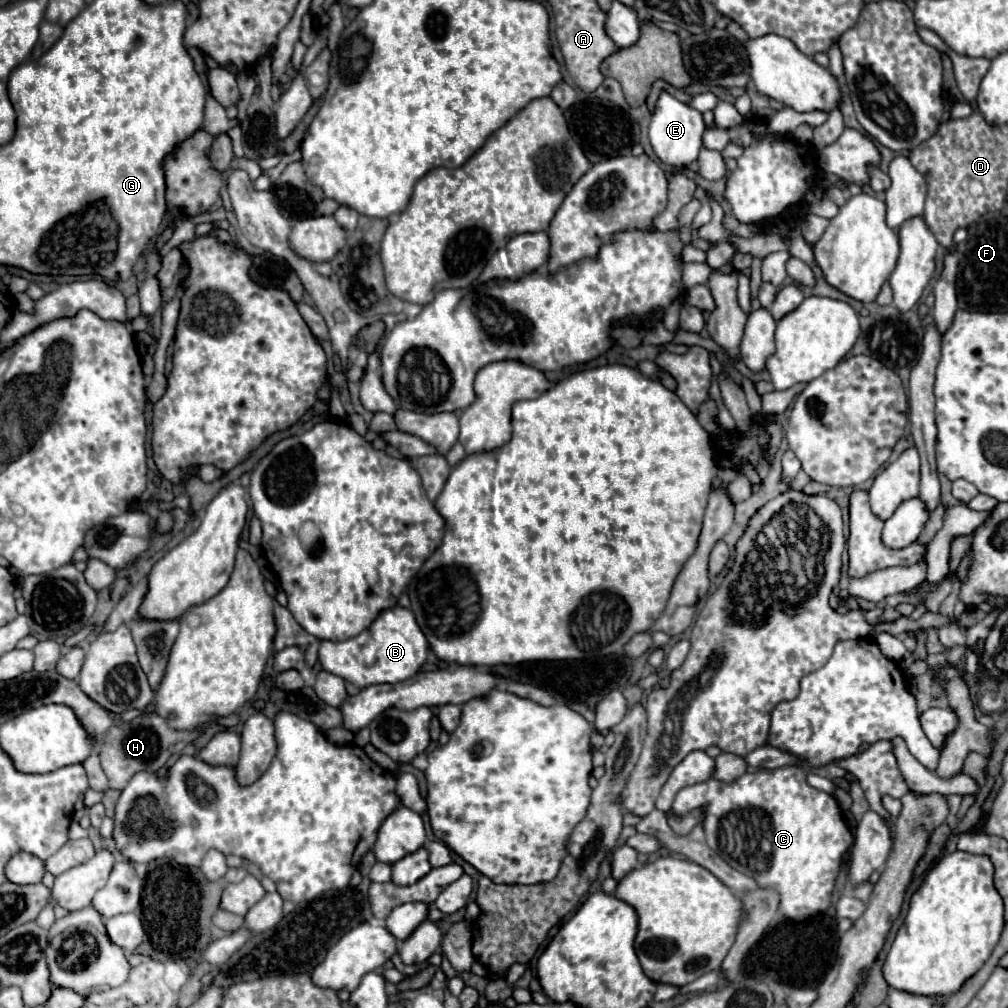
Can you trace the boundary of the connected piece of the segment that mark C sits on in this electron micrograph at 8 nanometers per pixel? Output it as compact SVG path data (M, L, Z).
M780 767L772 771L744 773L734 785L726 785L716 779L708 779L690 787L684 787L674 801L696 801L696 807L708 805L704 819L704 831L708 847L714 849L730 867L752 877L760 887L774 889L780 895L778 913L792 921L802 921L816 913L824 913L830 907L830 895L842 863L842 855L852 845L852 833L848 831L840 807L830 793L818 791L806 783L806 771L802 767Z

